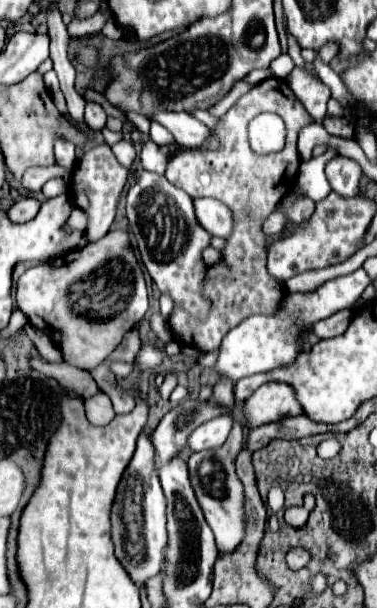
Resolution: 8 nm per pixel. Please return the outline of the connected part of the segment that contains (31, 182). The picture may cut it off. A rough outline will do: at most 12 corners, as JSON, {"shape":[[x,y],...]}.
{"shape":[[29,167],[21,185],[41,191],[45,181],[61,177],[69,184],[71,170],[59,167]]}

